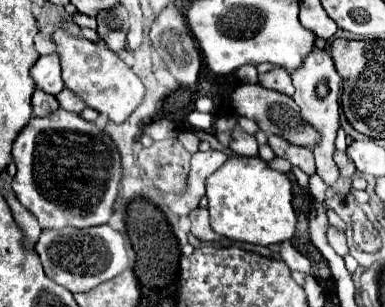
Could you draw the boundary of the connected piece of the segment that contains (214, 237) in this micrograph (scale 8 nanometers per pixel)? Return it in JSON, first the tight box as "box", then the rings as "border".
{"box":[190,209,224,243],"border":[[[196,209],[194,213],[190,213],[190,221],[192,221],[192,235],[198,237],[204,243],[220,243],[224,241],[224,237],[220,237],[218,233],[214,233],[214,229],[210,227],[210,219],[208,219],[208,211],[206,209]]]}

